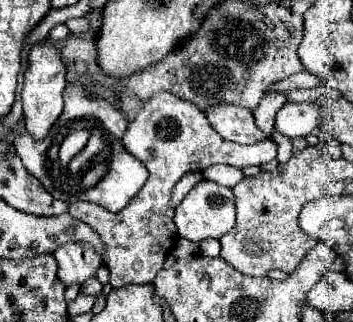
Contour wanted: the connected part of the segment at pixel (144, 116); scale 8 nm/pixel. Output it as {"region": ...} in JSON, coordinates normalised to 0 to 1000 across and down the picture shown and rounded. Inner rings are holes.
{"region":[[[448,286],[408,323],[380,379],[363,385],[351,416],[351,460],[419,522],[419,559],[368,634],[340,658],[306,658],[300,646],[255,627],[198,634],[198,665],[249,702],[261,702],[300,758],[295,820],[312,839],[317,894],[357,882],[425,882],[459,839],[470,795],[504,745],[487,689],[493,640],[482,627],[493,571],[533,534],[572,534],[601,509],[646,516],[737,516],[782,491],[782,441],[742,435],[714,453],[680,453],[635,435],[589,379],[584,354],[550,323],[493,298],[487,286]]]}

